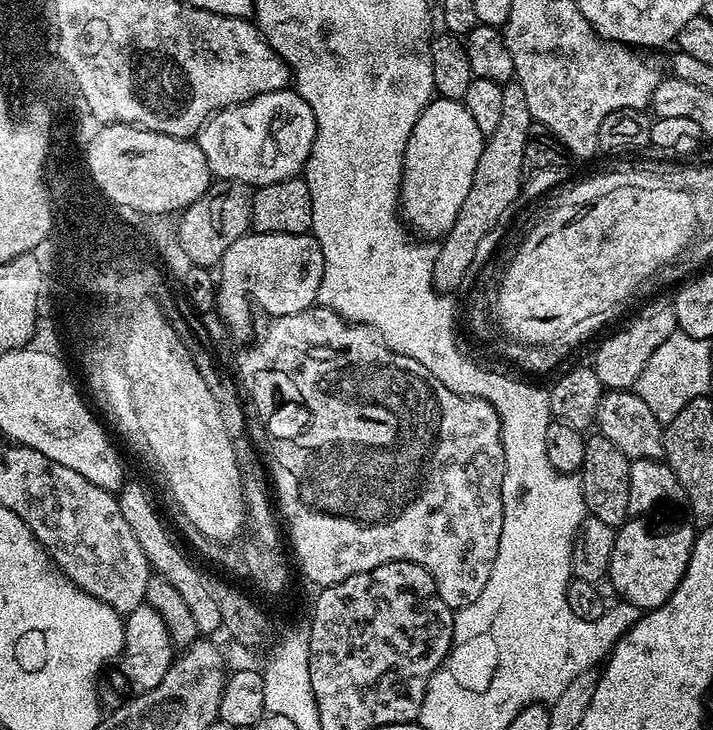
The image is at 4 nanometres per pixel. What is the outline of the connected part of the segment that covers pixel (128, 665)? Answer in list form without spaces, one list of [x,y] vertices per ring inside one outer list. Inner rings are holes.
[[[149,604],[138,605],[123,617],[123,622],[124,649],[115,661],[112,684],[121,692],[121,697],[131,698],[154,690],[154,686],[166,678],[174,659],[174,645],[166,630],[166,622],[162,622],[162,617]]]

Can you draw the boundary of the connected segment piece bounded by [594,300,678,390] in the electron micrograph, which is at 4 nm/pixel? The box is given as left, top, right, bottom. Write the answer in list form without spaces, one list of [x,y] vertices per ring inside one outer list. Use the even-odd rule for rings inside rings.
[[[656,300],[648,304],[625,328],[617,330],[613,336],[608,336],[600,344],[596,352],[594,367],[600,380],[608,390],[628,390],[633,387],[646,362],[654,354],[654,350],[666,342],[666,338],[677,331],[676,305],[664,300]]]

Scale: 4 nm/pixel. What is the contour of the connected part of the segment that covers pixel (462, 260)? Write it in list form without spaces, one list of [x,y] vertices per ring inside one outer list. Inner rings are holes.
[[[515,82],[503,85],[502,119],[498,122],[498,130],[486,137],[482,158],[478,158],[478,170],[474,170],[470,194],[466,194],[466,202],[462,202],[462,210],[458,210],[458,218],[454,218],[454,226],[450,226],[436,250],[432,284],[437,292],[452,294],[455,288],[463,286],[464,279],[473,271],[471,262],[481,239],[497,227],[496,223],[507,214],[508,207],[519,201],[521,185],[526,179],[526,142],[533,132],[534,121],[530,106],[526,106],[526,90]]]

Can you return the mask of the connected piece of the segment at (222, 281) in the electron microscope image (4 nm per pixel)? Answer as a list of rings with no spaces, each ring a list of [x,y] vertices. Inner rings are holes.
[[[252,230],[222,254],[218,265],[216,308],[225,326],[234,335],[244,336],[252,328],[248,296],[262,311],[269,312],[269,317],[293,316],[317,303],[323,277],[322,246],[315,236],[306,232],[274,234]]]

